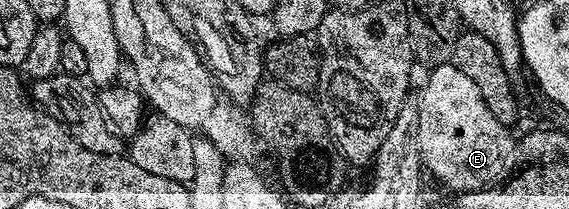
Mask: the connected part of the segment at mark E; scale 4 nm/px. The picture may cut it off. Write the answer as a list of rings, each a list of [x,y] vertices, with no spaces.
[[[451,61],[439,63],[427,73],[428,80],[416,103],[420,158],[427,174],[429,171],[438,182],[445,183],[452,193],[480,191],[501,182],[513,170],[517,158],[513,132],[486,109],[474,81]]]

